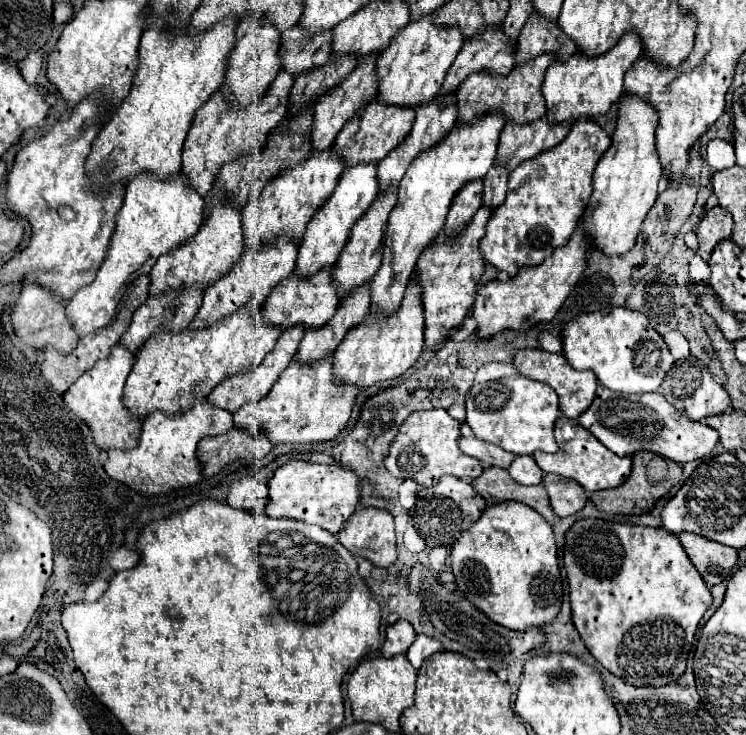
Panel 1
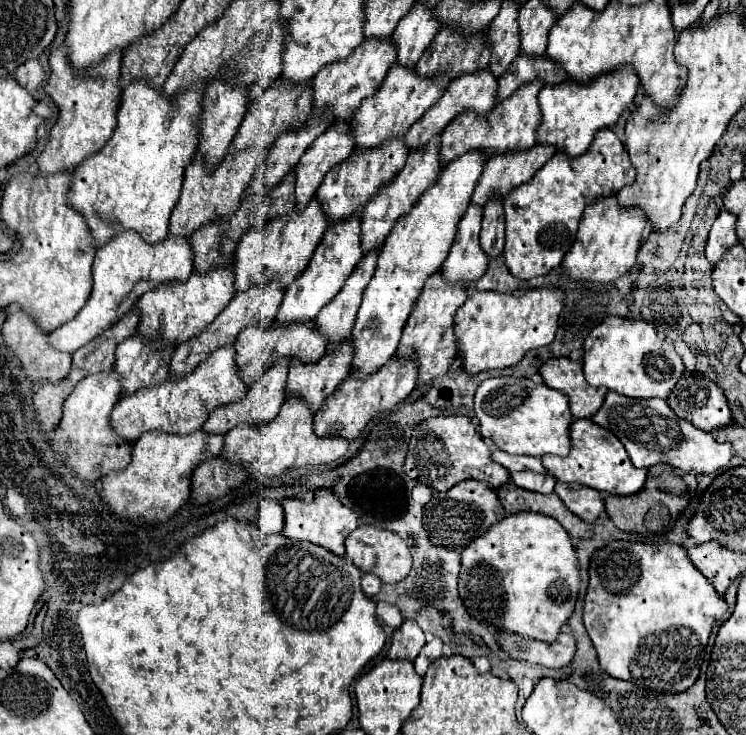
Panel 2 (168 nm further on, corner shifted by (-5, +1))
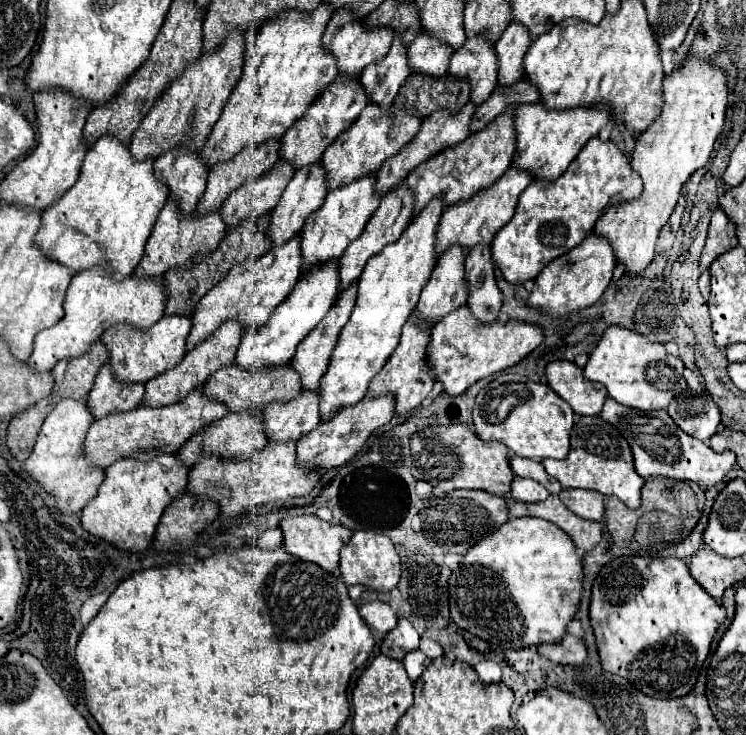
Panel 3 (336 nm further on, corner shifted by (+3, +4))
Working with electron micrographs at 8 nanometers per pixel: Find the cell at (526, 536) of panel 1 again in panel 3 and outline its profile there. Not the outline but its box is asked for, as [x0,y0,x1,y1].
[450,518,582,648]

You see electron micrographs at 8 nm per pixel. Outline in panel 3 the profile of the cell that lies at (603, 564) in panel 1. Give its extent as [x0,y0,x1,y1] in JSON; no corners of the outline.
[590,556,726,698]

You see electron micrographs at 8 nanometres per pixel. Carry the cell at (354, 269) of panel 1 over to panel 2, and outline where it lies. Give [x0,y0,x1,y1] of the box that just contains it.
[316,251,378,347]

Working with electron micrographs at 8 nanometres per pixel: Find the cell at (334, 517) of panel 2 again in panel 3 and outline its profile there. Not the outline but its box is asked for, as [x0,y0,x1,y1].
[280,514,352,572]

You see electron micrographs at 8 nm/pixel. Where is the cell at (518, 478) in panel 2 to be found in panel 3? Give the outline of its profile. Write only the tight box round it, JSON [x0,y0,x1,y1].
[512,476,548,502]

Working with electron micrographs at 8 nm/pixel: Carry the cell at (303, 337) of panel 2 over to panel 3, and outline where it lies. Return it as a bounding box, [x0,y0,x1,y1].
[206,362,300,412]

